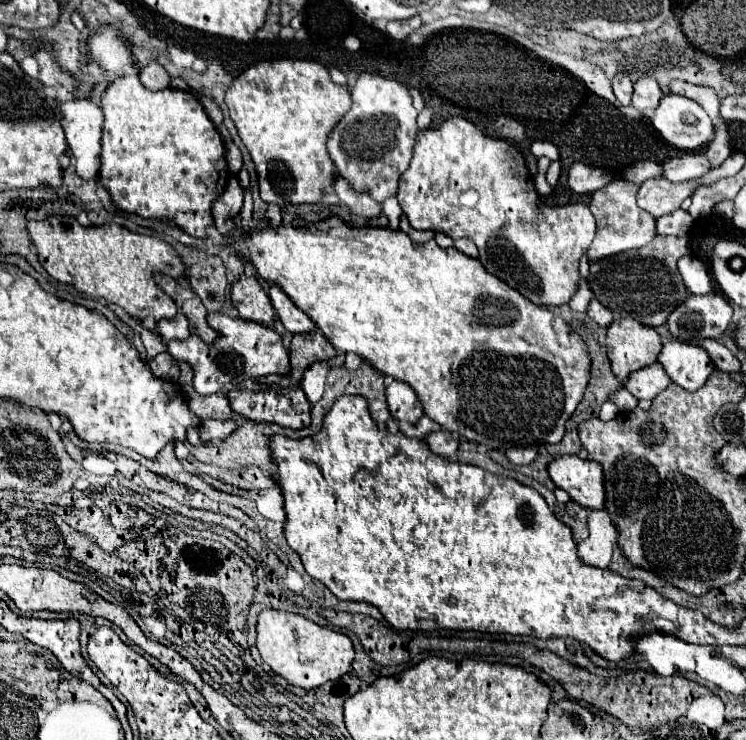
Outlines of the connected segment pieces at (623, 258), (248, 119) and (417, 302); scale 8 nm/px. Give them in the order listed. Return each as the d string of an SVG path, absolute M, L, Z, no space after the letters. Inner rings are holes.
M655 236L651 244L639 248L639 250L627 250L621 254L615 254L611 258L603 258L589 264L589 286L595 294L595 298L609 308L615 318L631 316L639 320L645 326L661 326L665 324L665 316L685 300L689 294L687 286L681 280L681 274L677 270L677 258L689 252L687 238L673 238L673 236Z
M263 60L251 68L247 68L241 76L233 80L227 88L225 104L229 108L229 116L235 122L235 128L247 146L259 176L261 198L269 204L285 206L285 204L301 204L301 202L319 202L325 188L331 186L335 176L333 160L327 154L325 142L327 134L337 124L337 120L349 110L349 90L347 86L335 84L327 68L315 60Z
M329 216L313 224L307 224L305 220L296 218L293 222L281 222L279 228L273 228L271 224L267 224L265 228L257 228L249 232L249 236L235 234L233 242L237 242L239 258L243 262L253 264L253 268L265 282L279 286L293 300L293 304L299 310L303 310L321 328L321 332L339 352L343 354L353 352L361 356L363 360L367 360L371 366L375 366L381 374L407 382L415 390L421 406L425 408L423 410L425 416L435 420L443 430L457 432L459 436L471 442L487 444L489 448L495 448L499 452L505 452L511 446L555 444L563 438L565 422L575 412L577 404L581 402L581 396L585 392L585 384L589 378L587 348L583 340L575 332L571 332L571 328L557 314L533 304L531 300L525 300L525 296L521 296L517 290L507 286L497 276L489 274L477 258L465 256L455 248L441 248L437 246L435 240L429 240L425 244L413 244L409 236L401 230L377 228L377 226L353 226L345 222L341 216Z

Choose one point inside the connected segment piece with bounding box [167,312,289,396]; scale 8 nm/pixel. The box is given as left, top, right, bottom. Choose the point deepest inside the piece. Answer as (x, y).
(243, 350)

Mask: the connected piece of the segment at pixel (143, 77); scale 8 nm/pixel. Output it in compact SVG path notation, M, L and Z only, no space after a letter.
M151 62L149 66L141 68L139 72L139 80L145 88L149 90L165 90L169 86L169 74L165 72L165 68L157 62Z

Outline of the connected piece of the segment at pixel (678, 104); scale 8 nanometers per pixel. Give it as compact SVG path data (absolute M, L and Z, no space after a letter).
M667 94L655 110L653 126L677 150L699 150L713 138L711 118L693 100Z

